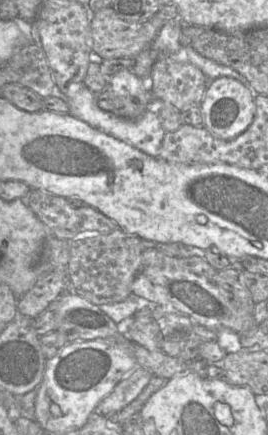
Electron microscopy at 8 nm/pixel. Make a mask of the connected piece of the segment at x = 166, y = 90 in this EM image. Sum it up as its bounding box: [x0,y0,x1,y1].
[150,56,209,111]

